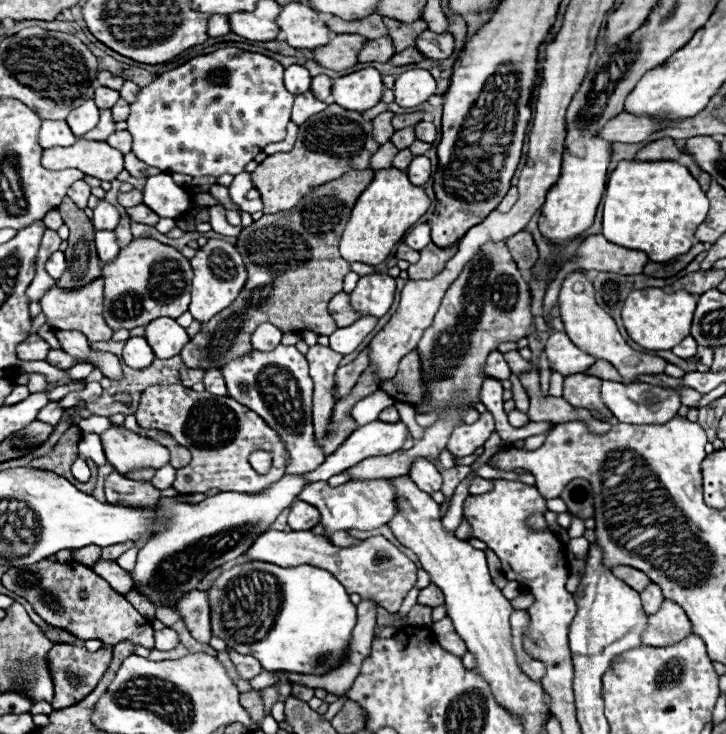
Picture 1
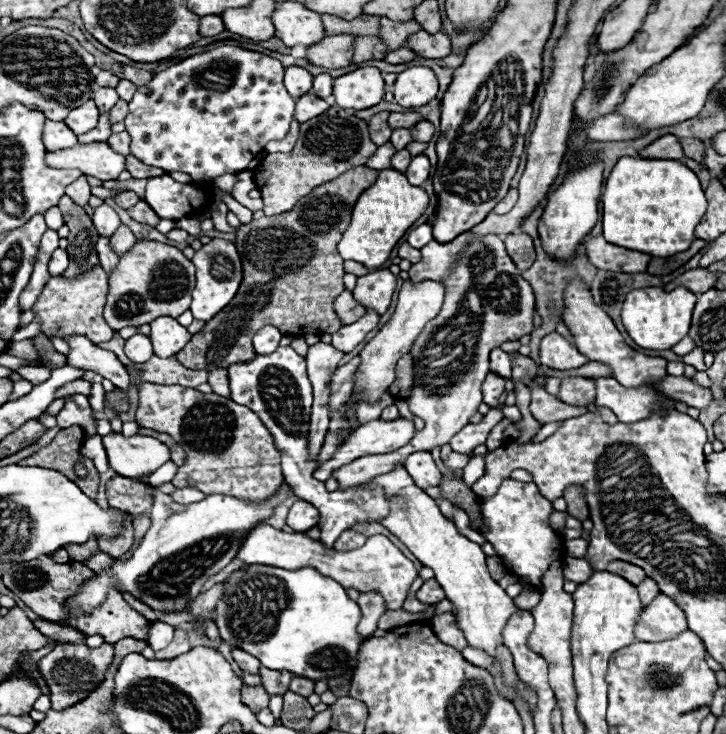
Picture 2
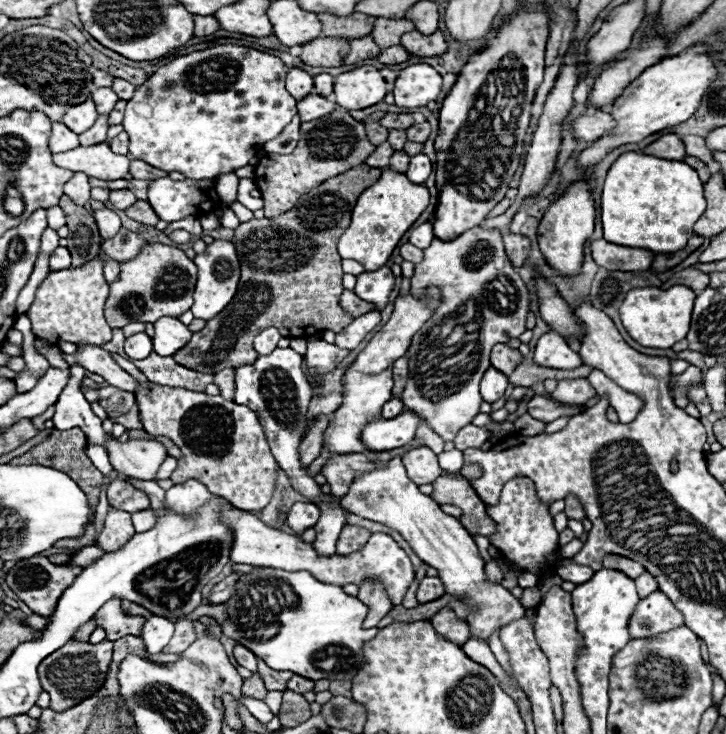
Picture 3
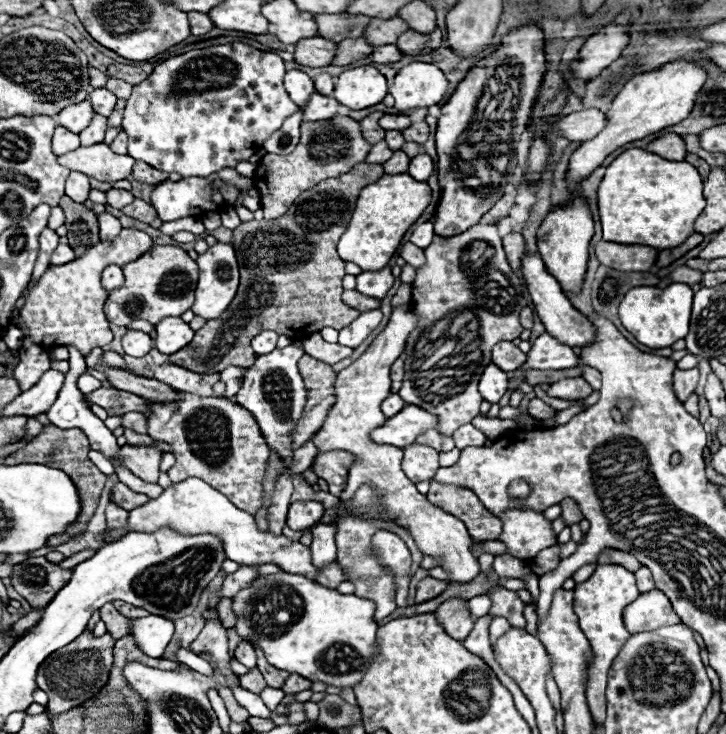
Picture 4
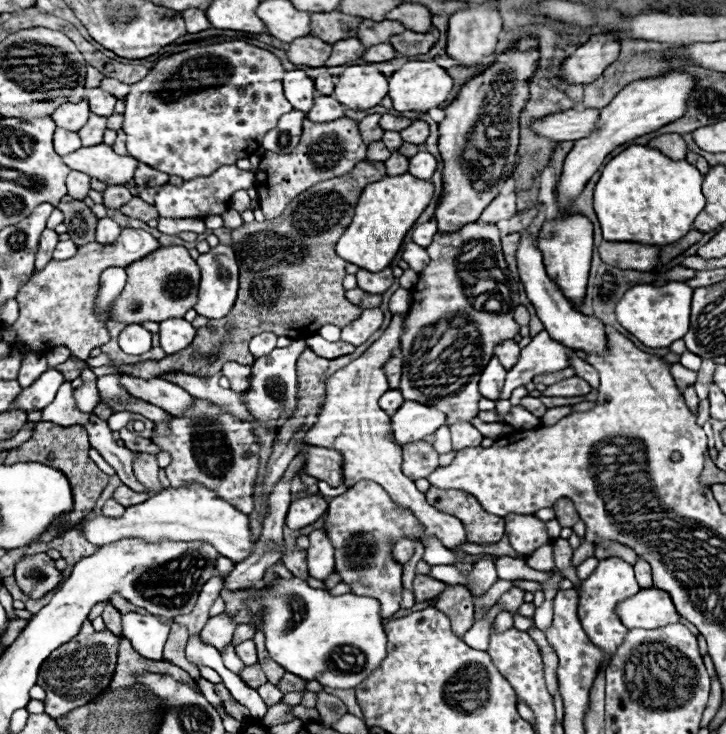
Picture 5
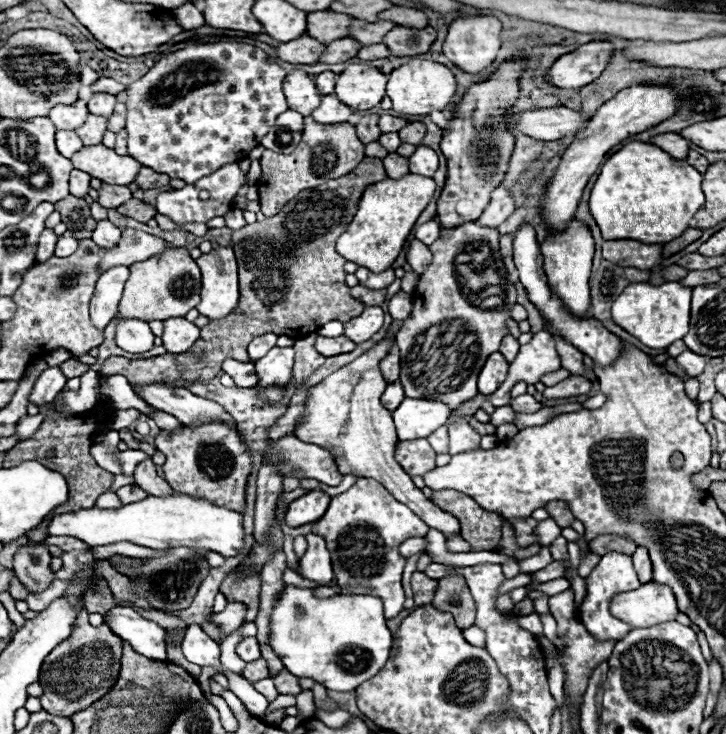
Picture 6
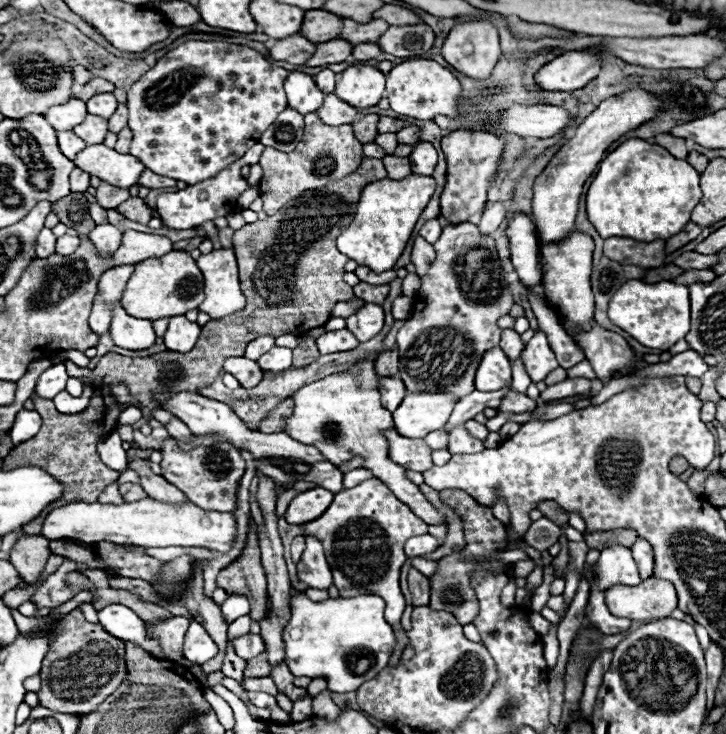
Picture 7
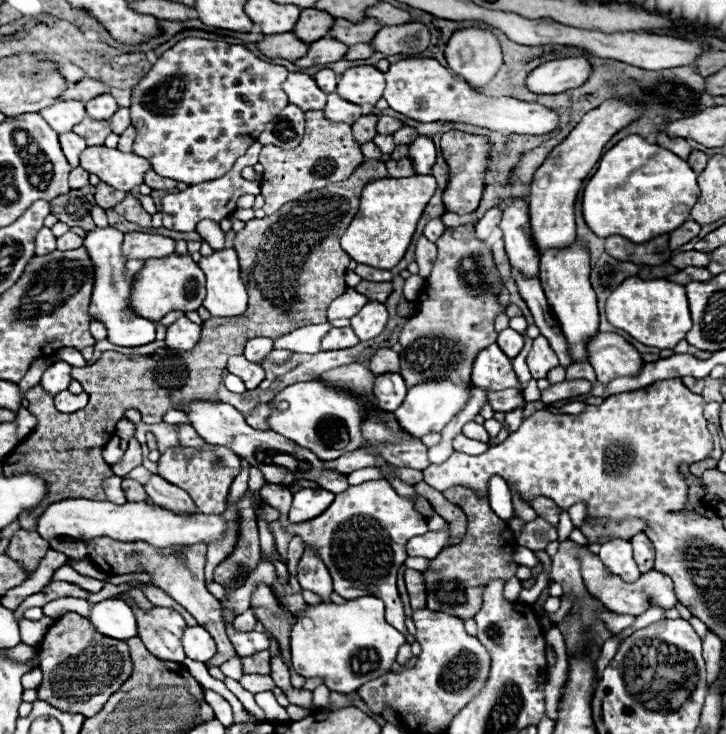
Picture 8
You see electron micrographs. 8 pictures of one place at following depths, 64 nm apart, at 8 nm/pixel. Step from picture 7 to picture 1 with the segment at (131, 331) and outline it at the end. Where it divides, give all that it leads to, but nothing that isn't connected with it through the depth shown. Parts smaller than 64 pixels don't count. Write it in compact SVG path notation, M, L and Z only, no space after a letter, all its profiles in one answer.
M138 336L138 338L126 340L122 360L124 360L126 366L130 366L134 370L140 370L140 368L148 368L148 364L152 364L154 352L148 346L148 342L142 336Z

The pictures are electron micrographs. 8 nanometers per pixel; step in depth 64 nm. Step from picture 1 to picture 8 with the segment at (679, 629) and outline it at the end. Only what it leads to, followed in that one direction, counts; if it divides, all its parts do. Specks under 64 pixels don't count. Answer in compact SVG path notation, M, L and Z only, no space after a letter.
M580 548L580 560L582 560L582 578L586 584L586 590L596 596L610 612L616 614L630 614L630 616L640 616L644 614L648 608L652 606L660 606L662 610L670 610L676 606L676 594L674 594L674 586L672 580L656 570L642 574L636 582L628 584L618 576L610 576L608 570L604 568L604 564L600 562L598 556L590 554L588 548Z

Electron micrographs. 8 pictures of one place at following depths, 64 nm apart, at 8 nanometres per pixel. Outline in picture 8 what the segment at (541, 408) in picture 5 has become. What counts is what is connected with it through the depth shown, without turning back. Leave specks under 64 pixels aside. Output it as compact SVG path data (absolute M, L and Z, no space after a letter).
M506 388L506 390L498 390L498 392L488 390L488 398L490 398L490 406L496 412L514 412L516 408L526 406L522 392L516 388Z

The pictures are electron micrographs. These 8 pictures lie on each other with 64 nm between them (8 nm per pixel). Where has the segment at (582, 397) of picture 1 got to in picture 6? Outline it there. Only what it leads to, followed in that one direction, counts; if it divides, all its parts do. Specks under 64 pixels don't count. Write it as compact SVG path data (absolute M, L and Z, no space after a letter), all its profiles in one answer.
M570 376L566 380L562 380L556 386L550 386L542 392L544 398L568 398L568 396L580 396L580 394L588 394L592 388L592 382L588 382L582 376Z

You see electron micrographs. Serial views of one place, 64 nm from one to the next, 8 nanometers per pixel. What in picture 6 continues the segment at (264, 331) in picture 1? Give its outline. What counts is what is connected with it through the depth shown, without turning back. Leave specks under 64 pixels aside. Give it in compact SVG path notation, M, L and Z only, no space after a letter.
M262 334L262 336L256 336L256 338L250 342L250 346L248 346L250 358L252 358L252 360L258 360L258 358L266 356L268 350L276 346L276 338L278 338L276 334Z

